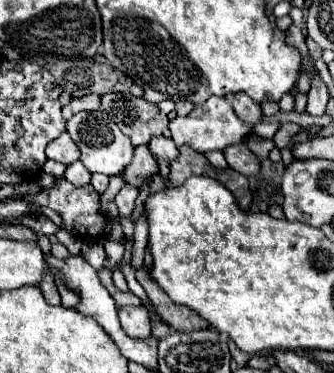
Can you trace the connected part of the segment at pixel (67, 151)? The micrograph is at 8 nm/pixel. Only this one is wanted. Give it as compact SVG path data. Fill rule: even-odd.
M64 131L58 139L54 139L54 141L48 143L46 155L48 155L48 159L52 159L52 161L60 161L60 163L64 163L64 165L70 165L70 163L74 163L74 161L80 159L80 149L78 149L78 145L70 139L70 135Z

